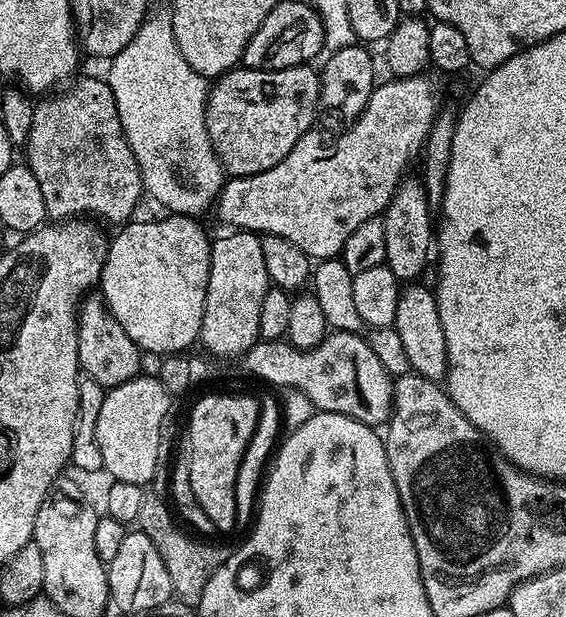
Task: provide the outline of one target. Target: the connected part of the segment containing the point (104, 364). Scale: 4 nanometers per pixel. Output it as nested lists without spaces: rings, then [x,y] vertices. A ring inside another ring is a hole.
[[[88,294],[81,299],[76,314],[76,333],[78,334],[78,358],[83,375],[98,382],[106,390],[117,388],[122,382],[141,375],[140,356],[142,350],[122,330],[122,326],[112,316],[112,311],[104,303],[103,295]]]

